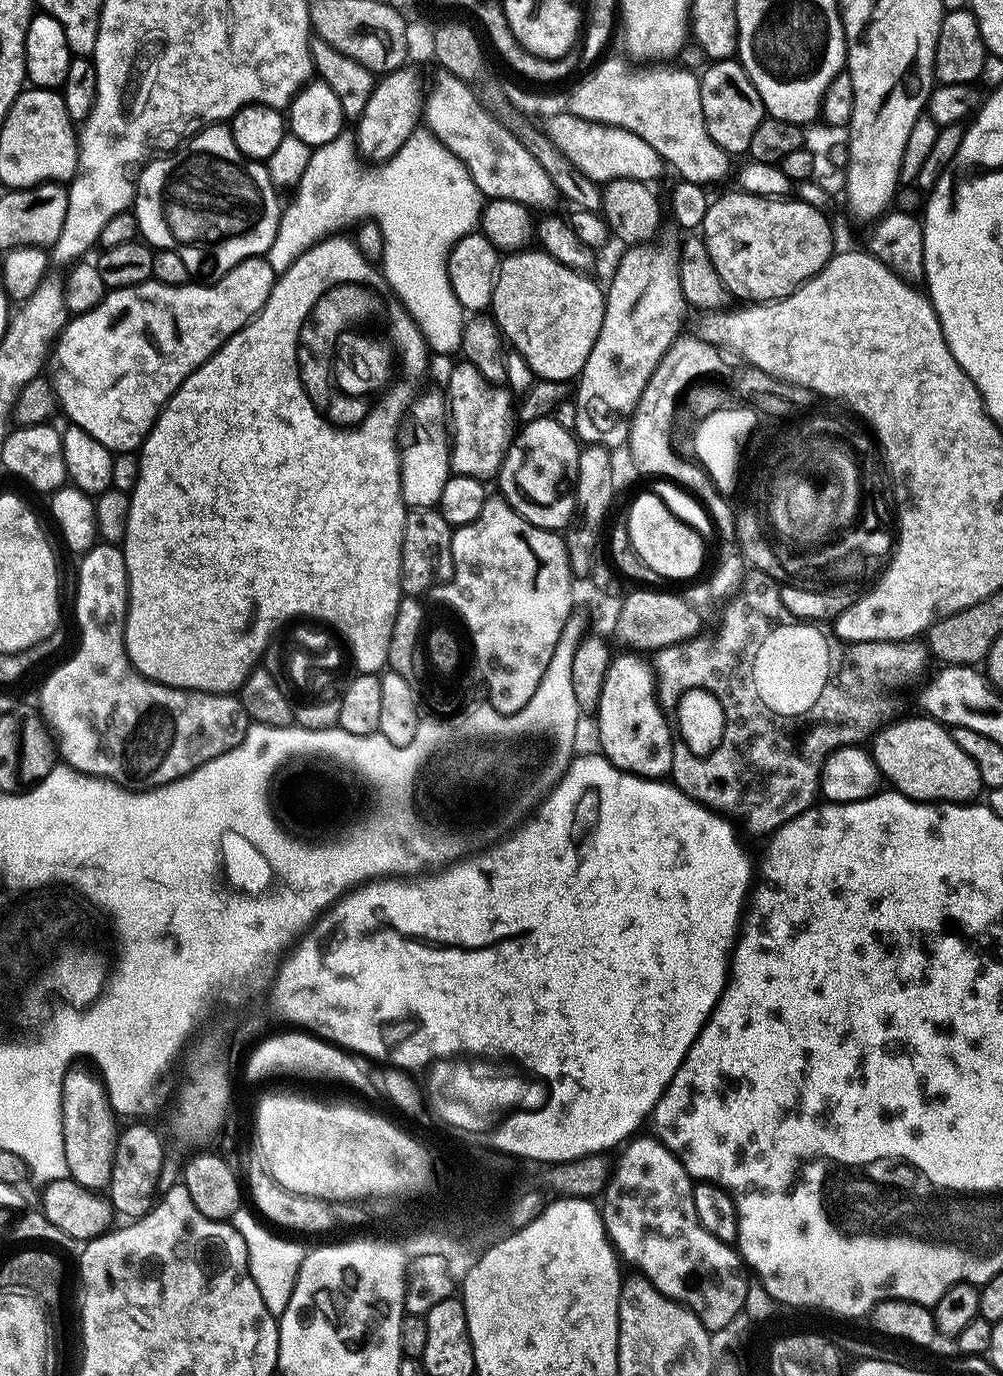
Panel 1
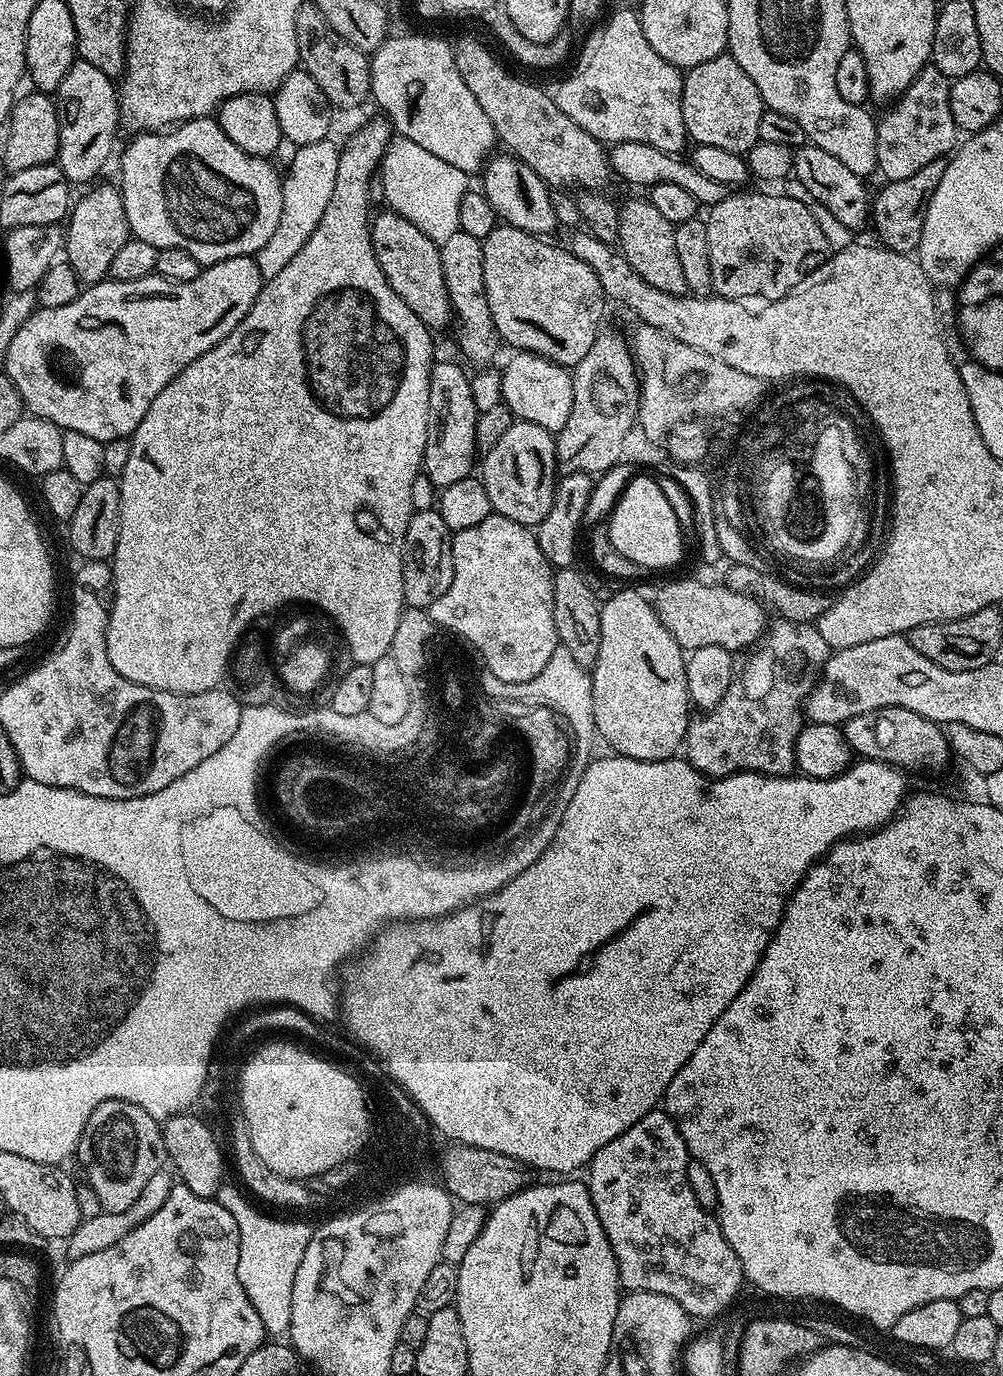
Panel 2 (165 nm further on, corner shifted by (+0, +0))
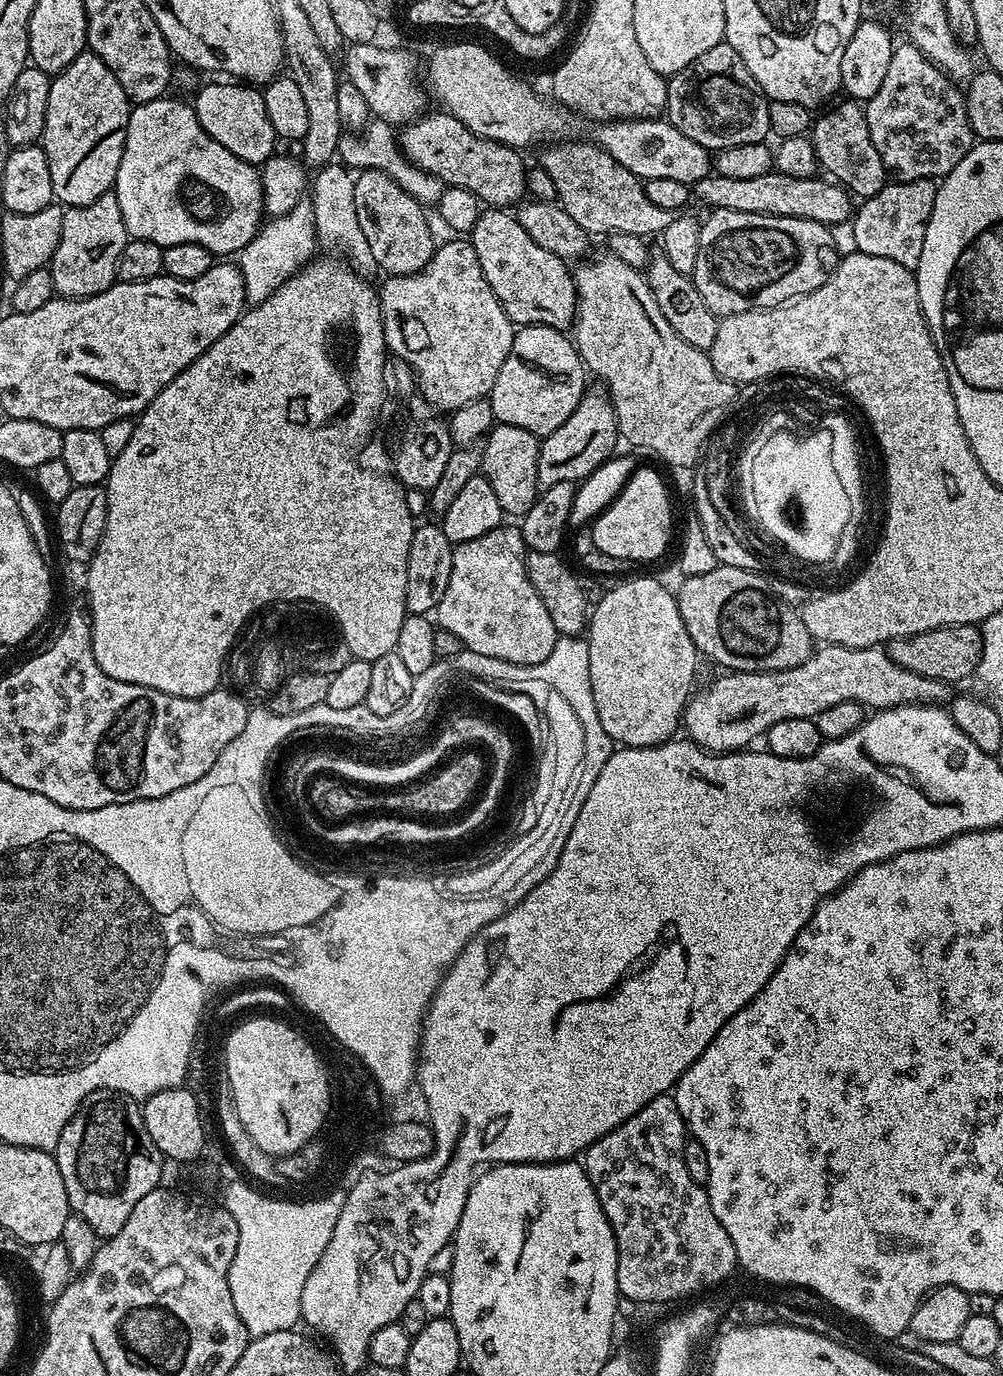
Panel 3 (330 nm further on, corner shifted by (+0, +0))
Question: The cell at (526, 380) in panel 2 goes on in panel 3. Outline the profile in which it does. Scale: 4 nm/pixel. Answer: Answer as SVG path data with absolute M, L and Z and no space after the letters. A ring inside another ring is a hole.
M530 324L521 327L512 337L510 354L506 354L506 362L502 362L502 370L498 370L498 378L494 382L490 393L492 409L496 420L502 424L518 426L527 432L533 432L537 438L549 436L566 418L570 418L572 411L577 408L586 394L584 376L586 365L576 350L576 345L568 340L563 331L541 324Z

